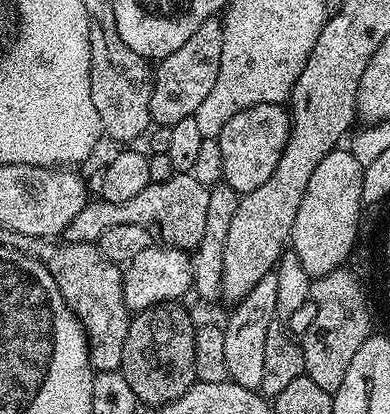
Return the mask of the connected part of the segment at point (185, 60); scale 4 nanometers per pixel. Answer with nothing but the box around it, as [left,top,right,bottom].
[150,17,223,127]

